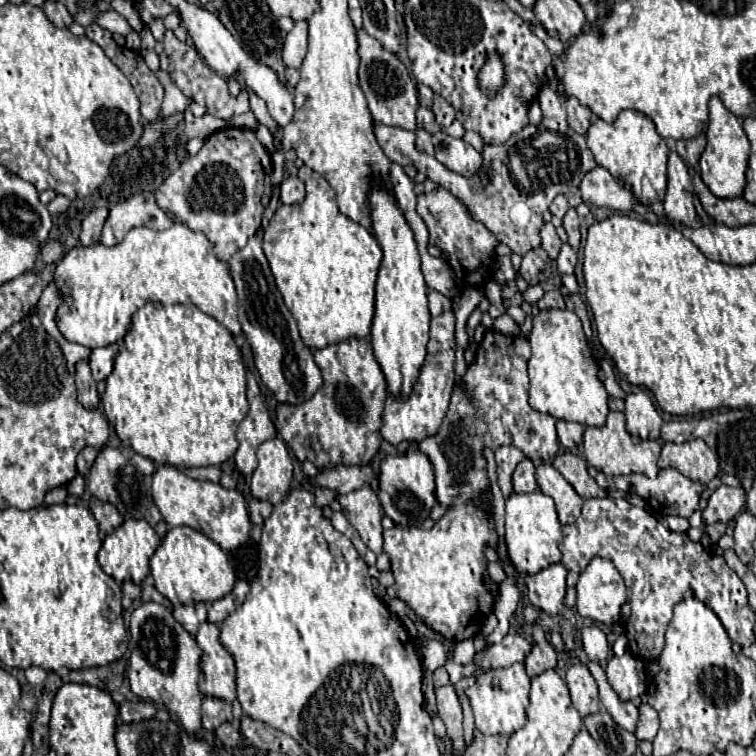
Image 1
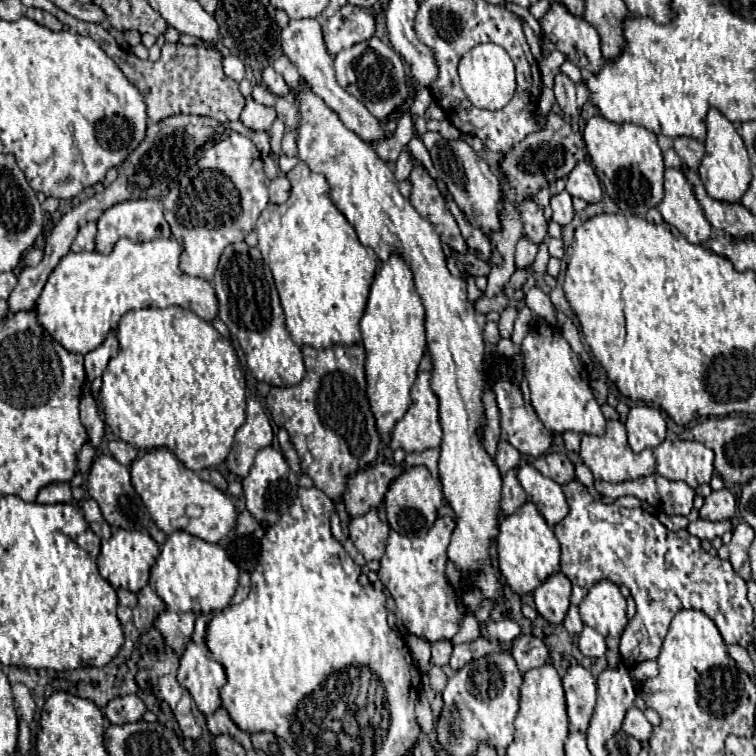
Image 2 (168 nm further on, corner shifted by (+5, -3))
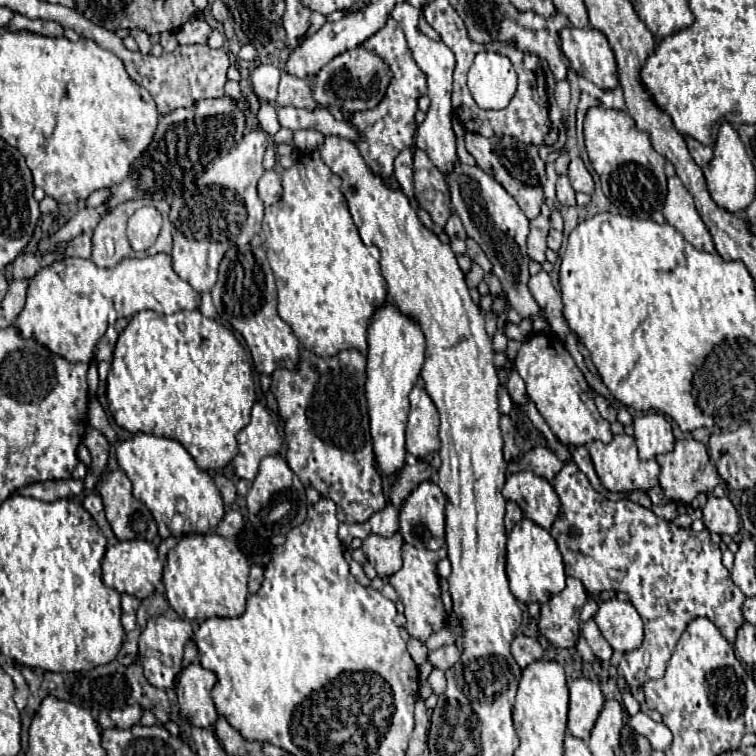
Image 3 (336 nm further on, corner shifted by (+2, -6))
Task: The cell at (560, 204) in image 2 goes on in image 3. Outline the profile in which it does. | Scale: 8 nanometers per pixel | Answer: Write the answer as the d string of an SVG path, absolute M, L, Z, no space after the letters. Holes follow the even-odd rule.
M565 175L557 179L557 201L561 205L575 207L575 191L573 191L573 187Z

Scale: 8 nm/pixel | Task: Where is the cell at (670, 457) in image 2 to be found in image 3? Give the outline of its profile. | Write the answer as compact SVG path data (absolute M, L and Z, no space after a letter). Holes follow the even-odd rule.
M695 439L675 441L673 451L657 455L657 463L661 467L659 475L661 489L665 497L673 503L691 503L697 493L711 493L719 483L719 473L715 471L715 465L709 461L707 447Z

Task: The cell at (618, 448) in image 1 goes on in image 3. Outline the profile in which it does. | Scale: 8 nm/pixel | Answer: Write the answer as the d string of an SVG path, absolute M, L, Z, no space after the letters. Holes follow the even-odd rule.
M615 435L611 443L601 443L601 441L593 441L589 445L589 453L591 453L591 461L595 465L595 471L601 479L601 485L607 491L613 493L621 493L621 491L633 491L633 489L643 489L649 491L655 485L659 485L657 477L659 477L659 463L655 459L649 461L641 461L637 455L637 447L635 447L635 439L629 435Z

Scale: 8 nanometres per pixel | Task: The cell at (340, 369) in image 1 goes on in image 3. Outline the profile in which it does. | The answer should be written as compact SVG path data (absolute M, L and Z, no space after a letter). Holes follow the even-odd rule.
M301 349L299 369L279 369L271 375L271 393L279 403L279 413L285 421L287 437L287 463L295 475L299 475L305 487L315 487L323 497L329 497L337 505L337 517L345 523L365 523L373 513L387 505L383 495L381 477L375 469L373 439L369 433L369 415L365 399L365 357L357 349L341 351L333 357L317 357L315 353Z

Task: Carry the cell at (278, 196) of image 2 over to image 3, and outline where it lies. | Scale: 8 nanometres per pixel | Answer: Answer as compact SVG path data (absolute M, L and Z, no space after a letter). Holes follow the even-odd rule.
M265 171L263 179L259 179L259 197L263 199L265 205L273 205L281 199L283 187L281 187L281 177L277 171Z

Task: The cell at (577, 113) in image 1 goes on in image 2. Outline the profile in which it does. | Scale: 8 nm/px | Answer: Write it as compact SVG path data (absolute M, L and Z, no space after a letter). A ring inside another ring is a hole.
M556 72L554 76L554 94L556 94L556 102L558 106L562 108L564 116L572 118L576 112L578 112L578 104L576 104L576 86L574 82L562 74L562 72Z

